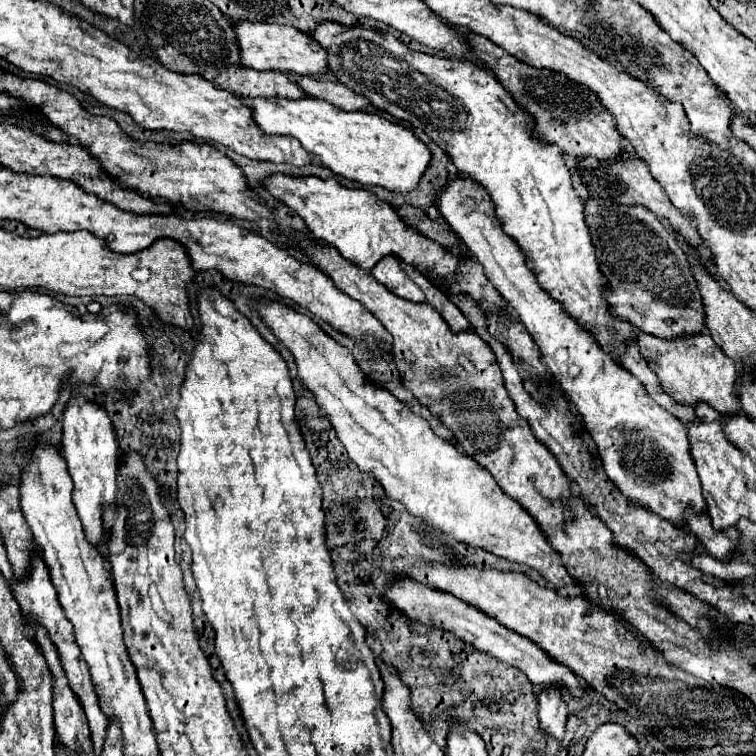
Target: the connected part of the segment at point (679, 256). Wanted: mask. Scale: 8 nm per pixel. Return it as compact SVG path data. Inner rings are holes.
M589 199L585 207L587 227L597 249L601 273L609 281L607 301L615 313L643 333L659 339L677 339L703 333L705 307L693 265L677 237L643 207L615 205L609 199Z

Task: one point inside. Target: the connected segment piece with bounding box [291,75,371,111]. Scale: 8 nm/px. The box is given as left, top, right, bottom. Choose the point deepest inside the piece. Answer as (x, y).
(339, 96)

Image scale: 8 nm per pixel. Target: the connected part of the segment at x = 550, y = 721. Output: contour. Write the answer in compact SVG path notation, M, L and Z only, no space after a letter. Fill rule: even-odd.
M541 687L537 691L541 729L555 739L563 739L569 709L561 699L561 687Z

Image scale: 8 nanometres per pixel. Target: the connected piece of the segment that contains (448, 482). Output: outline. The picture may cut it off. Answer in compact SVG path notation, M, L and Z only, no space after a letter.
M259 303L259 313L267 323L267 327L277 335L277 339L281 339L293 353L299 367L299 379L307 383L319 407L327 413L327 419L335 427L337 437L345 445L351 461L357 463L361 471L373 475L385 487L389 499L401 501L411 515L431 521L441 531L453 535L459 541L485 549L507 561L535 569L545 581L553 583L555 587L575 583L575 579L569 577L567 569L563 567L561 557L547 543L547 537L543 535L535 519L513 497L505 495L505 491L497 485L493 475L481 469L477 461L457 451L449 441L437 437L423 417L415 415L405 403L395 399L387 389L365 381L353 355L335 339L331 339L327 333L323 333L315 321L281 303Z

